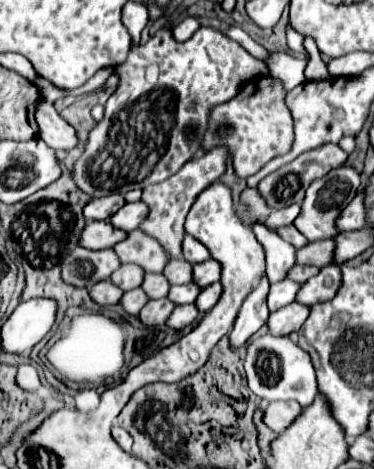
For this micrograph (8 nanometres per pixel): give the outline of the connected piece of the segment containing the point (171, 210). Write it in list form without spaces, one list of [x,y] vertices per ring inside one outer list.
[[[217,147],[209,153],[205,153],[201,159],[197,161],[189,161],[185,163],[185,167],[181,167],[181,171],[177,171],[177,175],[173,175],[173,179],[165,179],[165,183],[155,183],[143,189],[143,201],[149,205],[149,217],[139,225],[147,235],[155,237],[169,253],[169,257],[181,257],[181,241],[185,235],[183,229],[183,221],[187,217],[189,207],[193,205],[195,197],[209,187],[209,183],[215,183],[223,173],[225,173],[225,163],[227,163],[227,155],[223,147]]]

